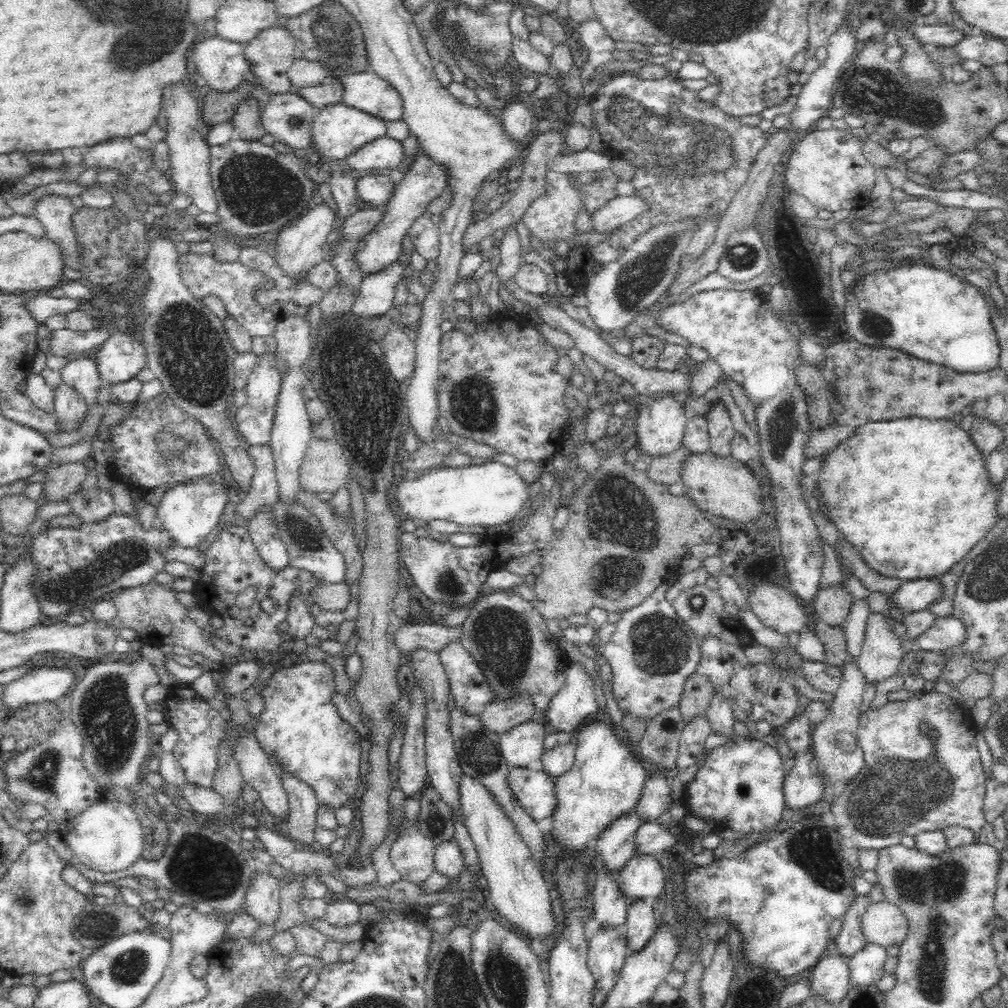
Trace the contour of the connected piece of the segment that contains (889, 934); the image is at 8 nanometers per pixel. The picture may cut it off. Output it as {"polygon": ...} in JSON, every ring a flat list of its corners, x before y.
{"polygon":[[872,902,862,915,861,927,867,942,884,948,901,944,907,937,908,919,898,906,886,902]]}

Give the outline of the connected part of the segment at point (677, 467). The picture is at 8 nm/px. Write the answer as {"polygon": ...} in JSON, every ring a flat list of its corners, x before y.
{"polygon":[[683,444,674,452,664,456,652,456,646,471,647,475,657,483,671,485,681,480,682,465,686,462,690,452]]}

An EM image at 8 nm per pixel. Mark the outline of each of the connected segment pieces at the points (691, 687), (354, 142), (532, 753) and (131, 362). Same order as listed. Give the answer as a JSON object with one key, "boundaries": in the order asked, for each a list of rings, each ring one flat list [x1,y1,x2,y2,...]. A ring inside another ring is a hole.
{"boundaries":[[[700,670,688,676,679,703,680,711,686,722,690,722,698,714,707,714,714,690,714,685,708,681,708,676]],[[339,102,319,109,311,124,311,132,311,140,316,143,320,153,328,159,339,160,355,154,356,150,376,138,387,135,387,126,384,119]],[[532,719,514,725,508,732,500,734,500,750,509,767,527,767,532,761,541,760,544,755,544,737,549,732,545,722,533,721]],[[118,331,93,353,103,384,126,382,147,365,146,347,136,332]]]}

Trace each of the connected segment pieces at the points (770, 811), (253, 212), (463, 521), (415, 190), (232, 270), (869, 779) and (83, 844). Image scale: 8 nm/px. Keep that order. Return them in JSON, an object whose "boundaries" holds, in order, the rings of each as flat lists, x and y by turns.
{"boundaries":[[[739,737,710,750,704,766,685,784,682,798,687,811,711,818,718,829,730,828,745,835,776,826,785,806,784,781,784,766,776,747,754,737]],[[239,137,232,138,222,145,210,145,210,163,209,163,209,176,211,177,211,184,215,191,216,199,218,200,218,212,220,216,220,226,224,231,231,232,238,238,248,238,250,236,261,236,261,235,275,235,280,232,286,226,291,223,298,221,312,206,309,205,311,202,312,194,316,189,316,183,309,176,310,167,306,164,305,158,298,158,292,151,284,149,278,145,267,146,263,144,261,140,247,140,240,139]],[[487,460,480,465,431,469,421,475,403,479,396,488,398,508,410,516,428,523,430,520,449,520,460,526,498,526,512,522,532,500,530,483,519,475,516,467]],[[419,146,410,167,404,172,400,184,396,186,392,198,386,204,384,218,380,220,380,224,374,230,366,233,357,243,355,260,357,260,357,264,359,264,364,275,368,275,368,272,380,272,398,260,403,252,403,240,408,235,408,230,412,228,420,216,427,214,430,202,448,191,449,186,448,167,432,161,428,157,428,153]],[[189,252,179,256,178,265,182,279,184,279,184,285,192,292,192,295,196,296,196,299,201,300,203,296,209,294,220,297,229,315,245,326,250,336,271,337,275,331,276,322,279,321,279,316,260,306,260,303,254,301,253,298,253,293,260,283,271,280,262,271,249,268,240,263,239,260,222,263,214,256]],[[933,690,931,693,921,693,920,698,912,698,912,700,896,700,896,702,888,701,884,706,876,709,869,709,866,712,861,712,859,725,857,728,857,740,859,746,863,750,864,767,860,773,844,786,838,788,835,797,830,804,830,809,834,813,835,825,837,832,841,835,844,841,850,842,856,848,874,848,884,849,888,846,900,844,904,836,916,836,920,832,928,830,943,830,947,826,963,826,971,828,975,832,976,838,982,830,982,826,986,824,984,814,984,799,986,783,984,782,985,772,978,755,976,747,976,733,978,726,975,724,973,717,962,708,960,703,957,703,953,698,943,693,938,693]],[[114,798,93,802,84,812,64,822,66,831,64,840,73,850,74,858,81,864,98,870,98,872,116,872,128,868,131,864,141,862,144,844,142,823,124,801]]]}

